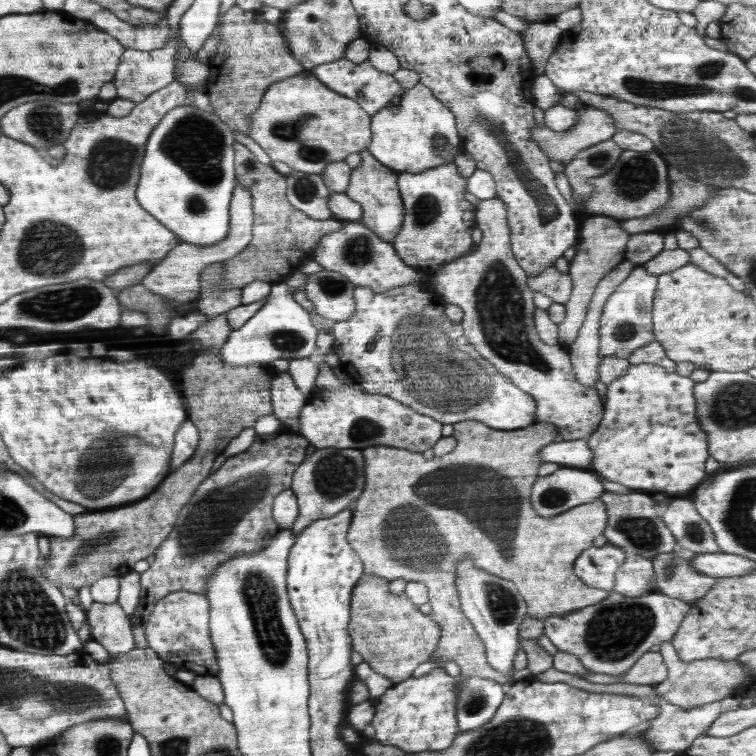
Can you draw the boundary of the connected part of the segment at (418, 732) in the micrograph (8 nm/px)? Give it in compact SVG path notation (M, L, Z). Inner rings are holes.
M444 669L432 671L420 676L411 677L405 682L393 685L383 696L376 700L375 714L371 725L374 727L375 741L394 746L406 754L439 752L447 750L458 736L457 693L461 688L461 678L450 676Z

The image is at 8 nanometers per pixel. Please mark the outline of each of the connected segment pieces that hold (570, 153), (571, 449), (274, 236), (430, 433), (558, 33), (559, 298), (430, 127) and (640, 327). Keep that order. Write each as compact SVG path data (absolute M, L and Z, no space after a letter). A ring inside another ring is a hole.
M582 107L581 109L576 109L576 114L578 114L578 119L576 119L578 123L574 123L574 126L570 127L568 132L562 131L558 133L549 129L546 125L538 125L537 123L534 123L534 125L530 127L530 138L538 144L538 148L544 152L549 161L554 160L554 162L558 162L560 166L566 166L566 164L568 164L576 154L582 152L582 150L586 150L586 148L590 148L590 146L594 146L594 144L612 138L612 134L617 131L616 126L614 126L614 120L603 110L592 107Z
M587 439L571 441L556 440L538 451L542 462L556 462L562 466L589 468L592 462L592 450Z
M238 141L232 145L235 154L234 172L236 183L246 186L250 191L253 207L252 241L233 258L223 262L226 270L225 280L220 282L222 289L242 287L262 280L275 284L298 270L302 260L313 258L314 249L320 238L341 228L343 220L334 217L320 221L313 220L296 210L286 199L286 175L280 174L271 165L266 165L256 155Z
M314 388L300 412L300 436L316 449L362 450L389 446L423 453L432 448L442 436L442 422L412 410L406 404L382 394L368 394L357 388L320 390Z
M550 20L530 23L519 34L536 76L544 75L546 62L548 62L550 54L554 54L554 50L558 48L564 31L556 25L555 21Z
M555 266L541 271L537 276L527 276L528 286L534 292L540 292L551 298L553 302L564 304L572 292L572 280L567 274L559 272Z
M420 82L405 91L398 105L391 103L386 108L378 110L371 117L370 132L371 144L367 146L368 151L384 166L390 167L398 173L420 174L420 172L426 172L430 168L454 162L454 156L463 148L462 139L457 131L455 116L432 94L429 88Z
M636 266L618 288L606 299L598 325L600 358L627 359L635 350L655 341L653 334L653 300L658 278L642 266Z

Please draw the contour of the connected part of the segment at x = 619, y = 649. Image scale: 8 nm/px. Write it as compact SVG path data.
M655 590L636 598L613 591L596 604L543 620L544 634L559 651L574 654L586 670L596 674L622 677L630 666L652 646L669 642L680 628L690 603L672 598Z

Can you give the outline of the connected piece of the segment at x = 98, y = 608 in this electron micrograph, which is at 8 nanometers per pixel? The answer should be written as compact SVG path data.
M92 602L86 618L91 626L91 638L102 644L110 657L135 647L130 618L117 602Z

